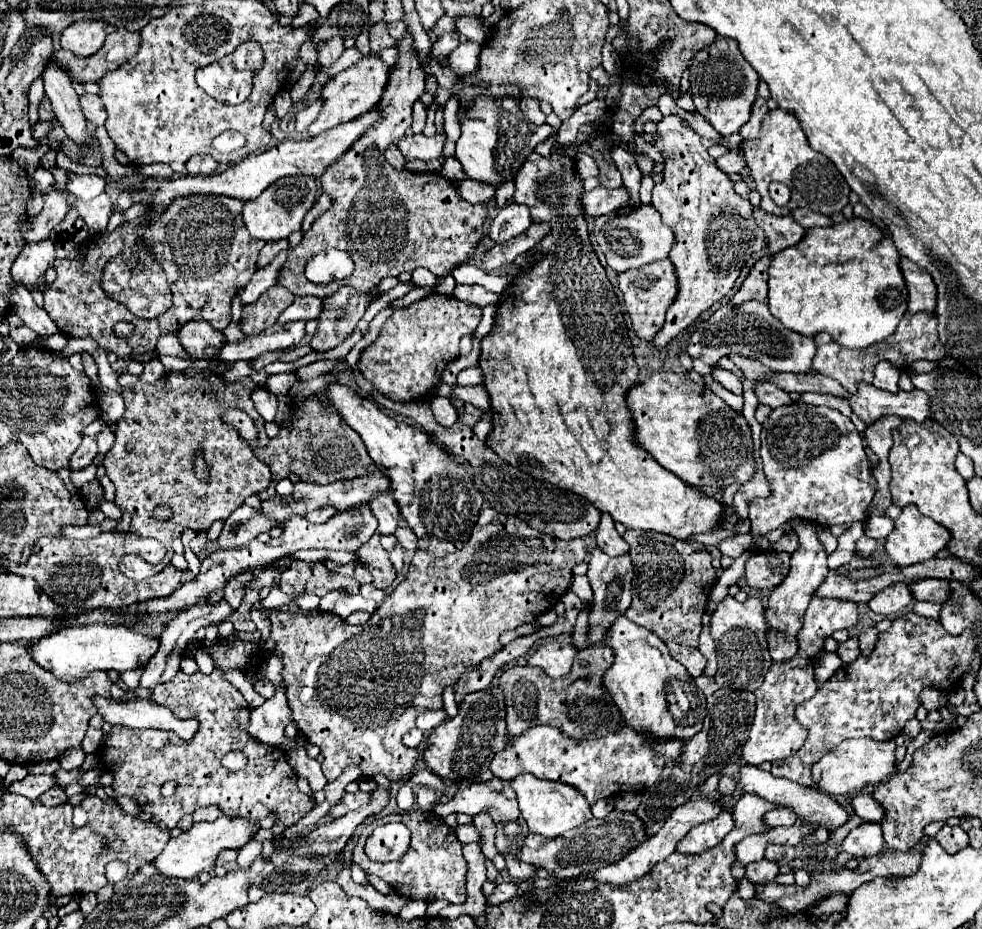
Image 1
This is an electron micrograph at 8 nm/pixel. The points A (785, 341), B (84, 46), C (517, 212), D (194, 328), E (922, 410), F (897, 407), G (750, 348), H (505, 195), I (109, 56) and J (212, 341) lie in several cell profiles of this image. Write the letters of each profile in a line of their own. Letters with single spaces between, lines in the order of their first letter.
A G
B
C
D J
E F
H
I

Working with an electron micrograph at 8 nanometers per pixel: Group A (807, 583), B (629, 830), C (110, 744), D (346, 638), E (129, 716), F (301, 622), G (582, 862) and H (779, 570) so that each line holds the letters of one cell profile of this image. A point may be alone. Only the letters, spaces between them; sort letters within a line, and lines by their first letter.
A
B G
C
D F
E
H

